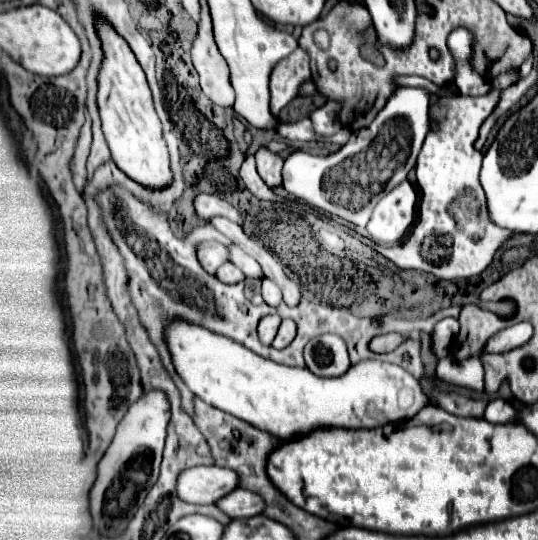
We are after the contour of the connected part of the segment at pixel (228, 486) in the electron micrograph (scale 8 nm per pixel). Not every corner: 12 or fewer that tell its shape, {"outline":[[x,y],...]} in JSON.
{"outline":[[192,467],[178,477],[178,495],[214,505],[240,485],[226,467]]}

